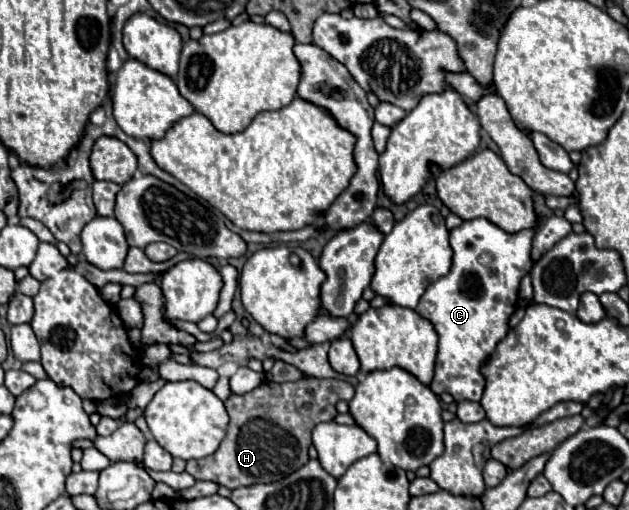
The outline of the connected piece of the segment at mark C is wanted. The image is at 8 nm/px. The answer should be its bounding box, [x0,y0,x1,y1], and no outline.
[417,218,535,402]

